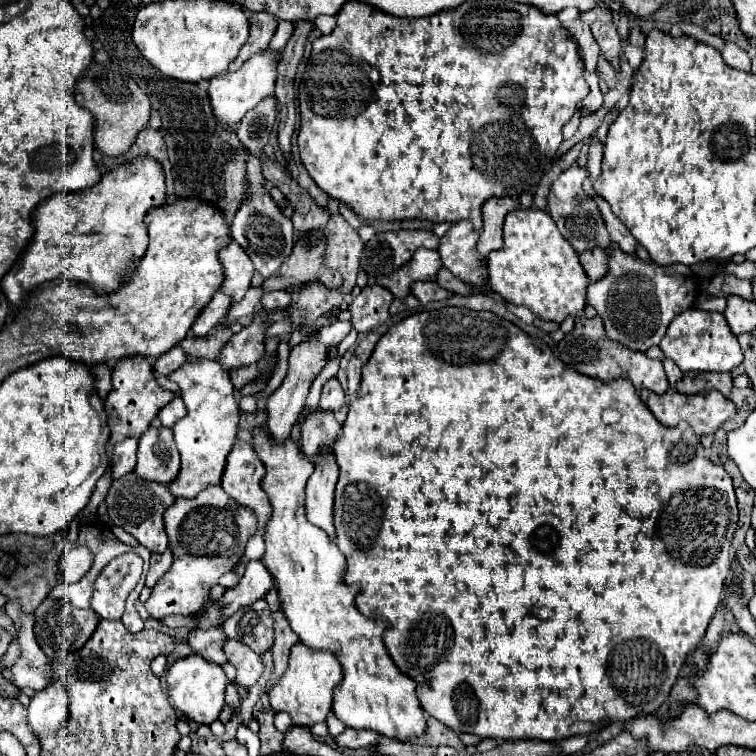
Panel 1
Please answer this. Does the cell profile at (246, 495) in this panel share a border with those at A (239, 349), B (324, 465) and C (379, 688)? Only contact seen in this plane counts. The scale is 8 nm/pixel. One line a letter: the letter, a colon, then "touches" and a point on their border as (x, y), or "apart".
A: apart
B: apart
C: touches (264, 470)

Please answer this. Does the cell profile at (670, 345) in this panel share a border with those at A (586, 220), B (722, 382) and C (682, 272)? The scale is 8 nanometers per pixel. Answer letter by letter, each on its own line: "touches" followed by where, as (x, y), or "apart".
A: apart
B: touches (707, 371)
C: touches (671, 320)

